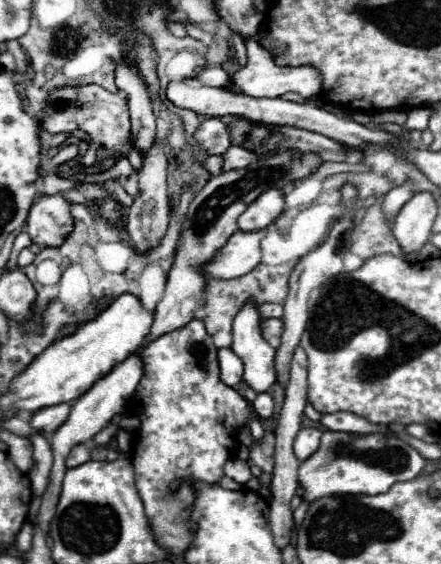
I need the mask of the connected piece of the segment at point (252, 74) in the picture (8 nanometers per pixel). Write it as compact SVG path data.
M247 41L247 65L233 75L233 85L229 89L233 93L249 95L249 97L281 97L287 91L295 91L301 97L317 97L321 93L321 73L315 67L277 67L273 63L273 55L263 49L257 41Z

